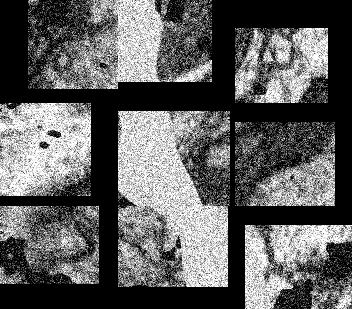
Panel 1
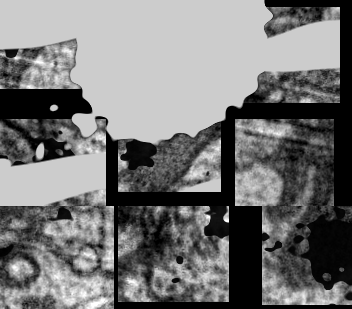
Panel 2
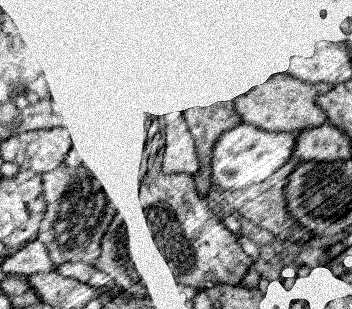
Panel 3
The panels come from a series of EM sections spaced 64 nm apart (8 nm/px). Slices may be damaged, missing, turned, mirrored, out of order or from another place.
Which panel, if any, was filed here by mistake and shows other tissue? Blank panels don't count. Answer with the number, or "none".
3

